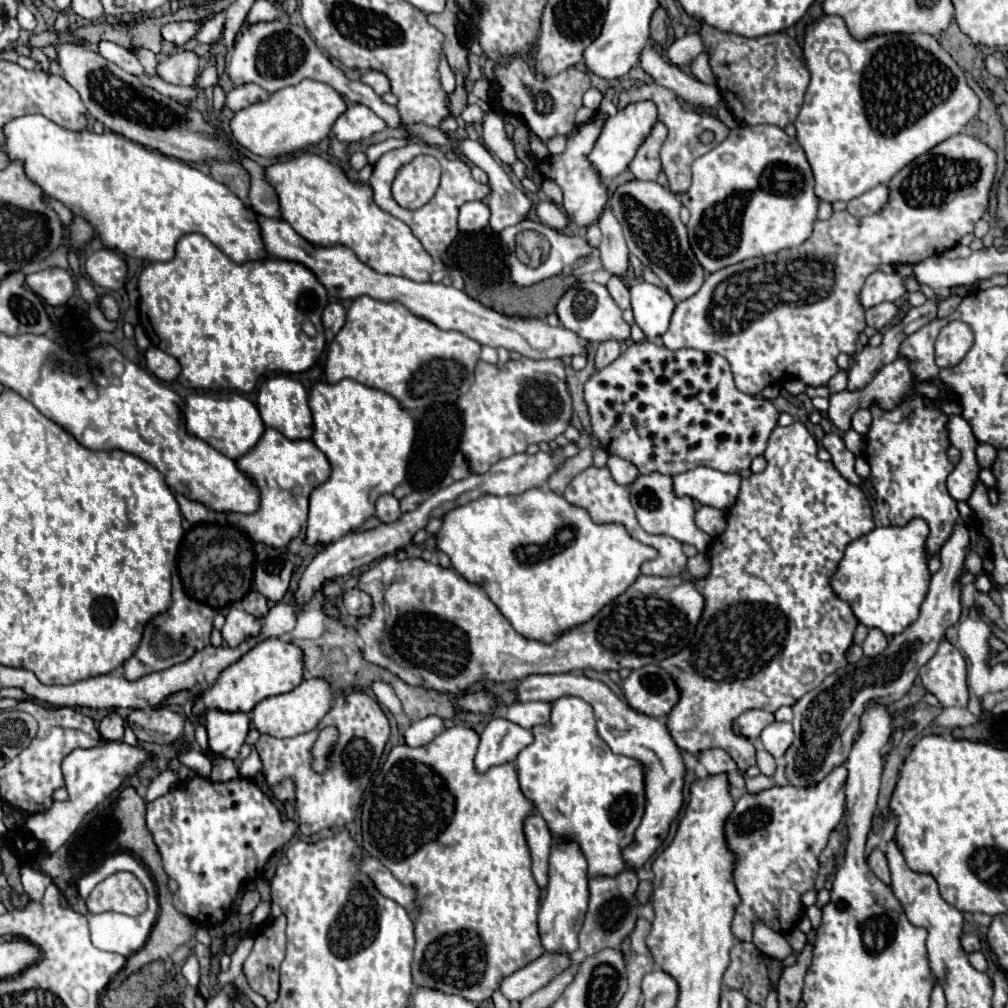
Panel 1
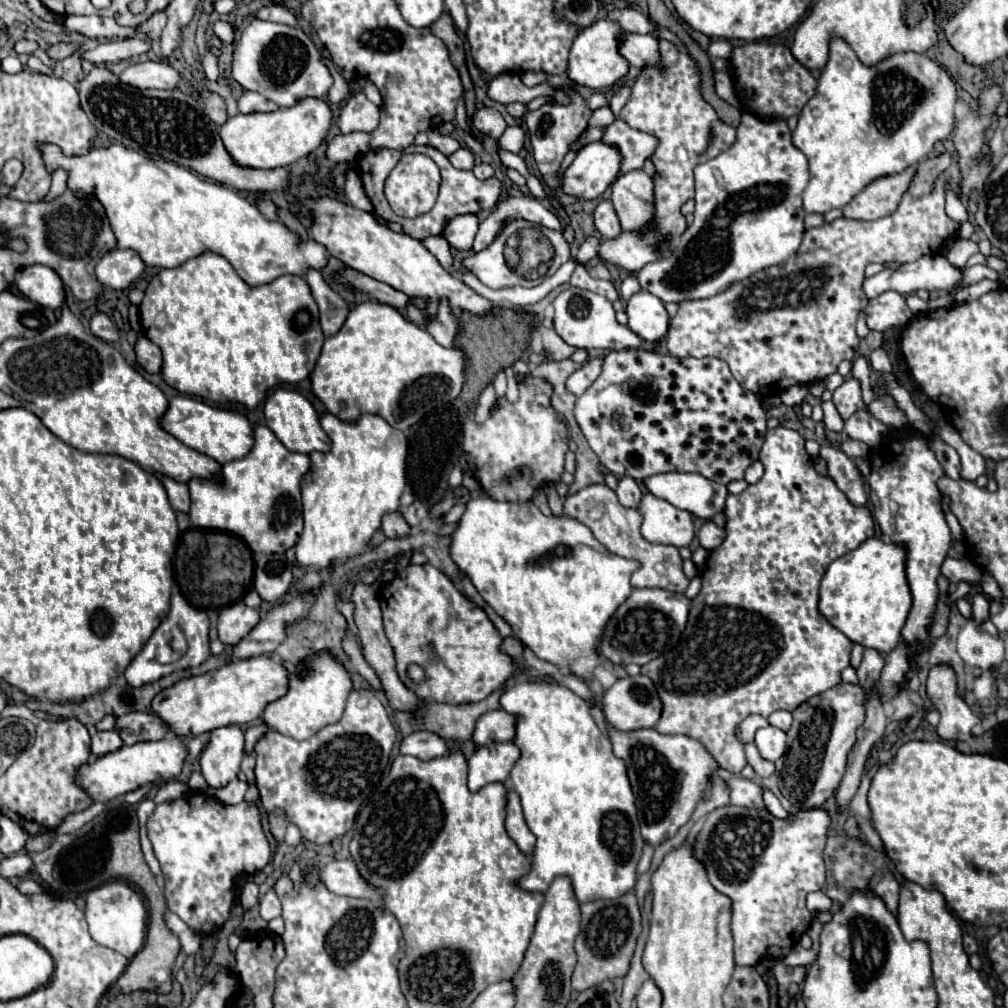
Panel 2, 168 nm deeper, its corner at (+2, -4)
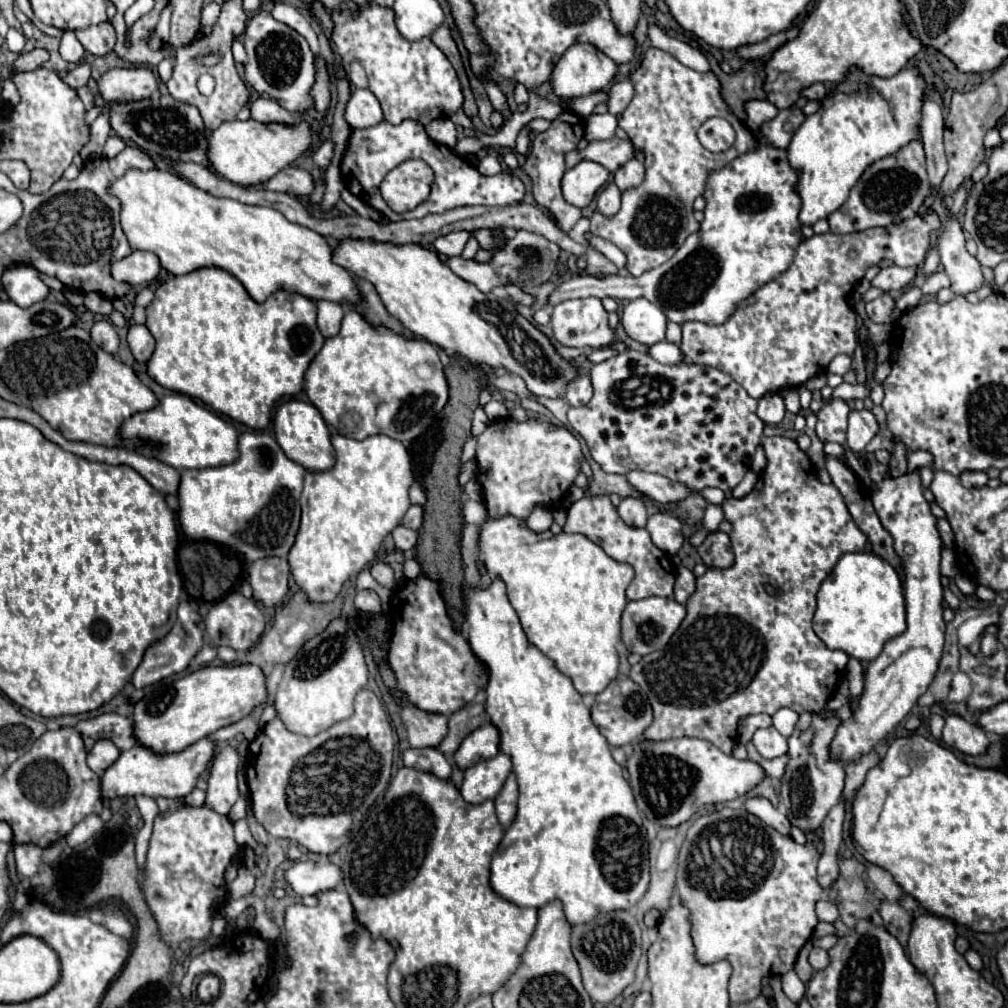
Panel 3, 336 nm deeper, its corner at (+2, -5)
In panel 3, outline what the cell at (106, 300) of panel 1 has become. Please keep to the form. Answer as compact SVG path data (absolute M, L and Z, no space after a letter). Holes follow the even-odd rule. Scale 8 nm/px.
M108 319L96 321L96 323L92 325L92 329L90 329L90 335L92 335L94 343L96 343L98 347L106 349L108 353L116 353L116 351L118 351L120 339L118 339L118 333L116 333L114 325L112 325Z

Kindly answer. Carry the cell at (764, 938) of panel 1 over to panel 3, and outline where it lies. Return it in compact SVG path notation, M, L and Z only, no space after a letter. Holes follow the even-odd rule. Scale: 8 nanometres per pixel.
M814 947L814 949L810 951L810 955L808 955L808 961L810 961L810 965L812 965L814 969L824 969L824 967L828 965L828 953L826 953L824 949Z

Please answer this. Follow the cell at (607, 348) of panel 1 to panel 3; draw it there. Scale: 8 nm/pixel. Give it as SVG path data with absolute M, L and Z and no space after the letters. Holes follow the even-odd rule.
M586 375L582 377L576 377L574 381L570 381L570 385L566 387L566 393L564 393L564 399L572 405L572 407L580 407L580 405L586 405L592 397L592 383Z

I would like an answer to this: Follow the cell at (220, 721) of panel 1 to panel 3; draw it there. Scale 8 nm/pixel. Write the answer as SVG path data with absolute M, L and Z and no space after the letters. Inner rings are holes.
M232 745L218 751L212 759L206 805L222 815L228 815L230 807L238 799L238 785L236 785L238 767L240 767L240 757Z

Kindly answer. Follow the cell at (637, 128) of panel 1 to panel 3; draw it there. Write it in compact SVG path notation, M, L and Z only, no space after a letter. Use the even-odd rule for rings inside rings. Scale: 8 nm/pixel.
M580 161L578 165L566 169L562 177L564 199L574 207L586 207L596 191L608 181L610 171L594 161Z

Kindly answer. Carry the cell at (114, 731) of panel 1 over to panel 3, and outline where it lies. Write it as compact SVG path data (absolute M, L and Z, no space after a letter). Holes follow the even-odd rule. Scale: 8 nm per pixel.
M106 739L96 741L96 745L88 753L88 767L94 773L102 775L118 759L118 755L120 755L120 751L118 751L118 747L112 741L106 741Z

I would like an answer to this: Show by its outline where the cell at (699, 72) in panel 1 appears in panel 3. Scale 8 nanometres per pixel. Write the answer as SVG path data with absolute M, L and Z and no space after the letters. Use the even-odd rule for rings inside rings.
M752 99L752 101L746 101L744 103L744 109L746 109L746 115L748 115L748 121L746 121L746 125L754 131L758 131L760 129L760 125L764 123L764 121L770 121L772 117L776 117L776 113L778 113L778 109L770 103L770 101L766 101L766 99Z

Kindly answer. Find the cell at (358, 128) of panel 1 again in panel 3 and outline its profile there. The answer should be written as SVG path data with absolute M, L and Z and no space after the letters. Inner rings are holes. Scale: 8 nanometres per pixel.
M356 89L346 103L344 119L352 129L364 129L382 121L382 109L378 99L368 89Z

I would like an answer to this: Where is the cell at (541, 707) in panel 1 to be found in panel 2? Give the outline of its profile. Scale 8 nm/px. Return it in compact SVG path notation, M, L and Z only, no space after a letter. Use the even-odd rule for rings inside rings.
M502 710L482 714L472 732L472 742L476 748L492 742L510 742L512 738L514 738L514 716Z

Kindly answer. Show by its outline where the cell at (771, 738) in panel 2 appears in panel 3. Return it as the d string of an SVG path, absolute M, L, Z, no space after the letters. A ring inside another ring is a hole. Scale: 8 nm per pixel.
M766 727L766 729L758 729L752 737L754 747L758 749L758 753L766 759L774 759L774 757L782 757L788 751L786 745L786 737L780 735L774 727Z

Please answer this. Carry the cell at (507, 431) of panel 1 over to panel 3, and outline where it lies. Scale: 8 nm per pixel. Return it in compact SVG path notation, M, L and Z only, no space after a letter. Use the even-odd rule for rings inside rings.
M530 417L528 421L514 421L514 419L500 419L488 423L482 435L478 435L476 447L476 461L478 461L478 483L484 487L484 505L490 517L498 515L514 515L514 517L528 517L536 505L560 505L560 501L568 495L578 471L580 471L580 443L578 439L566 429L558 425L550 425L538 417Z

